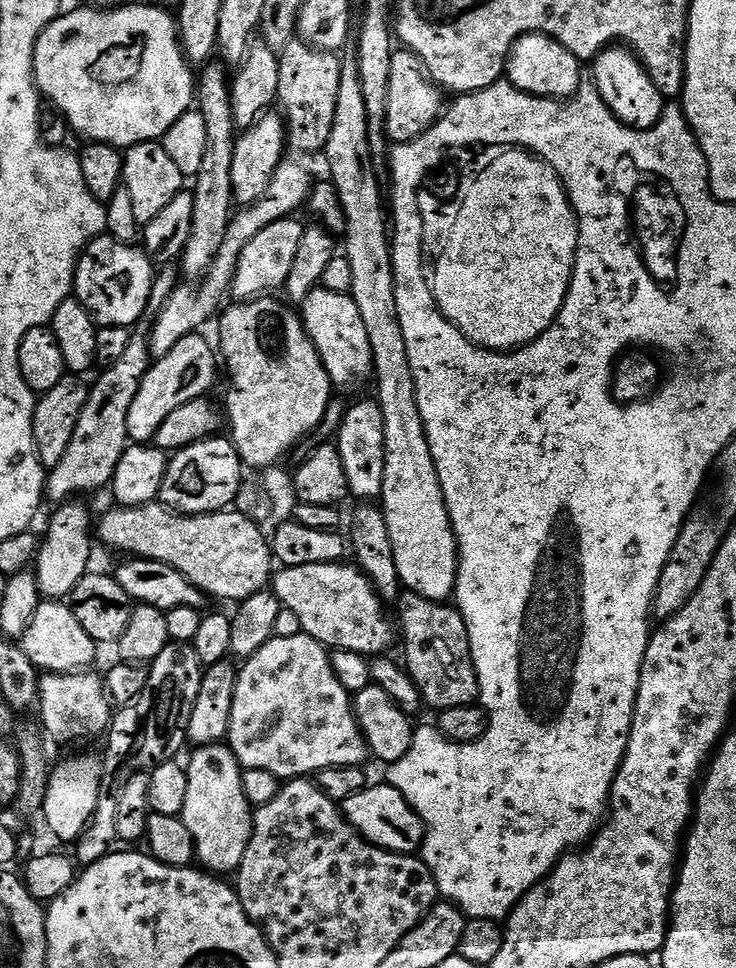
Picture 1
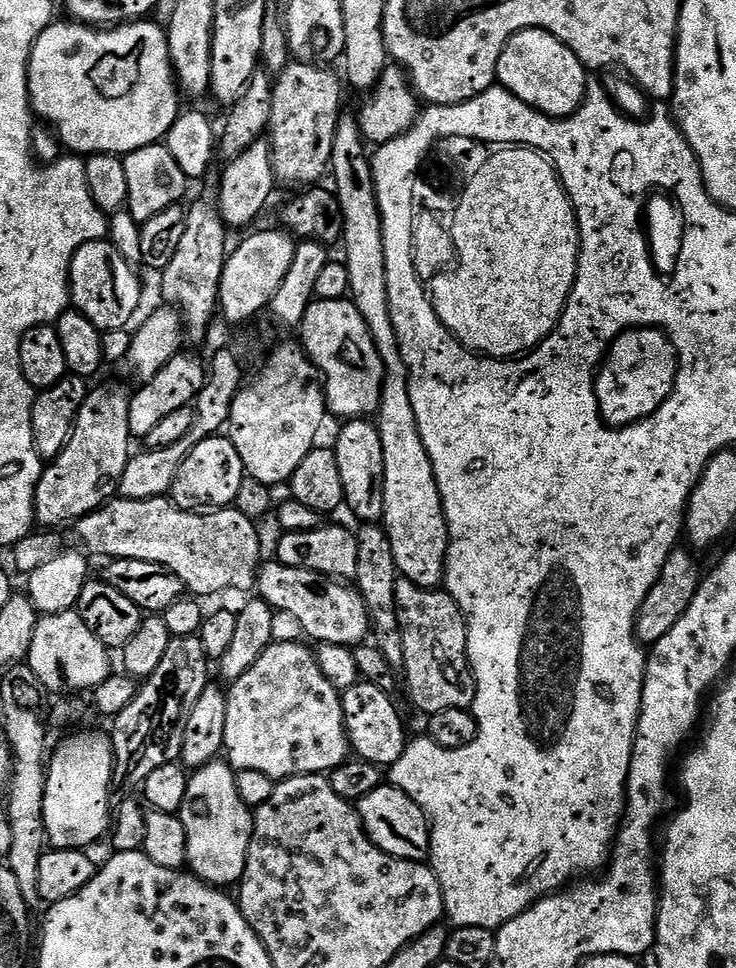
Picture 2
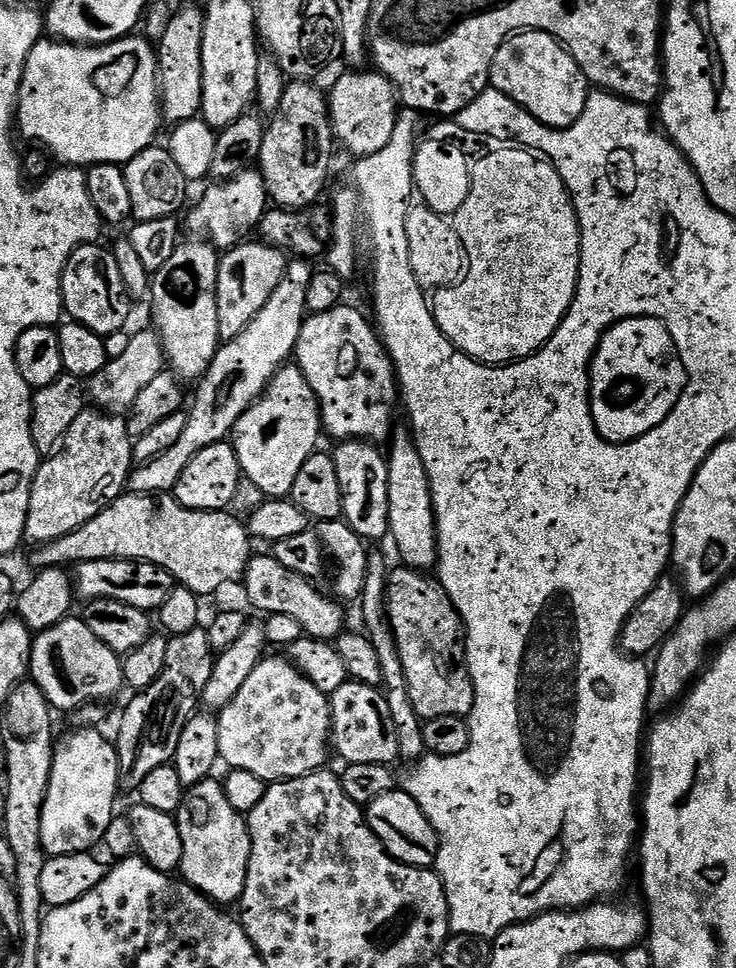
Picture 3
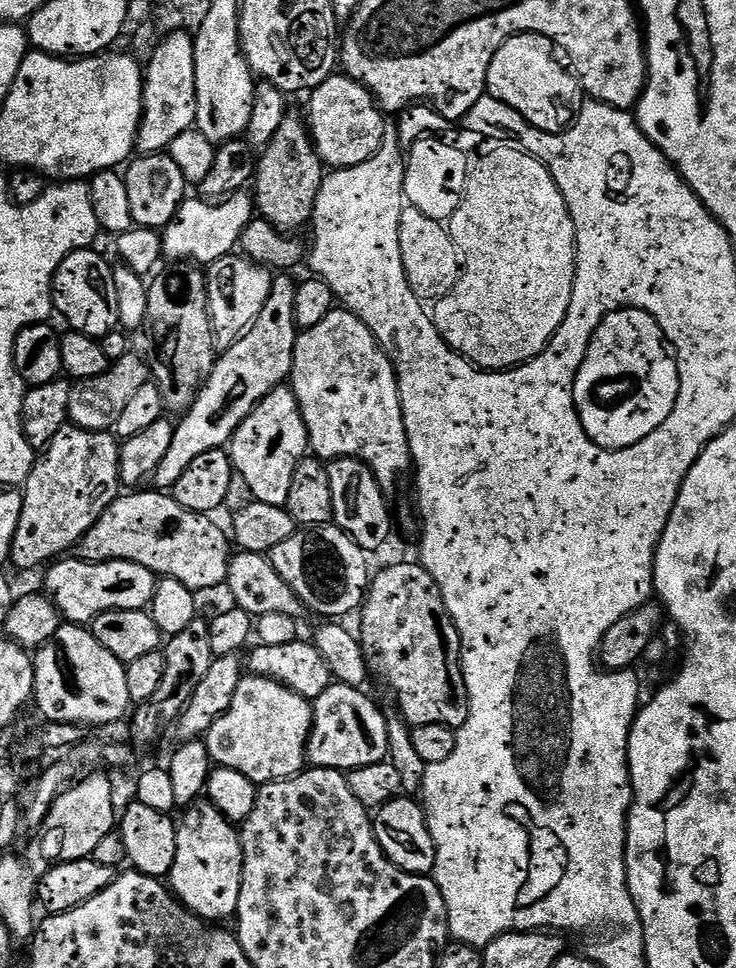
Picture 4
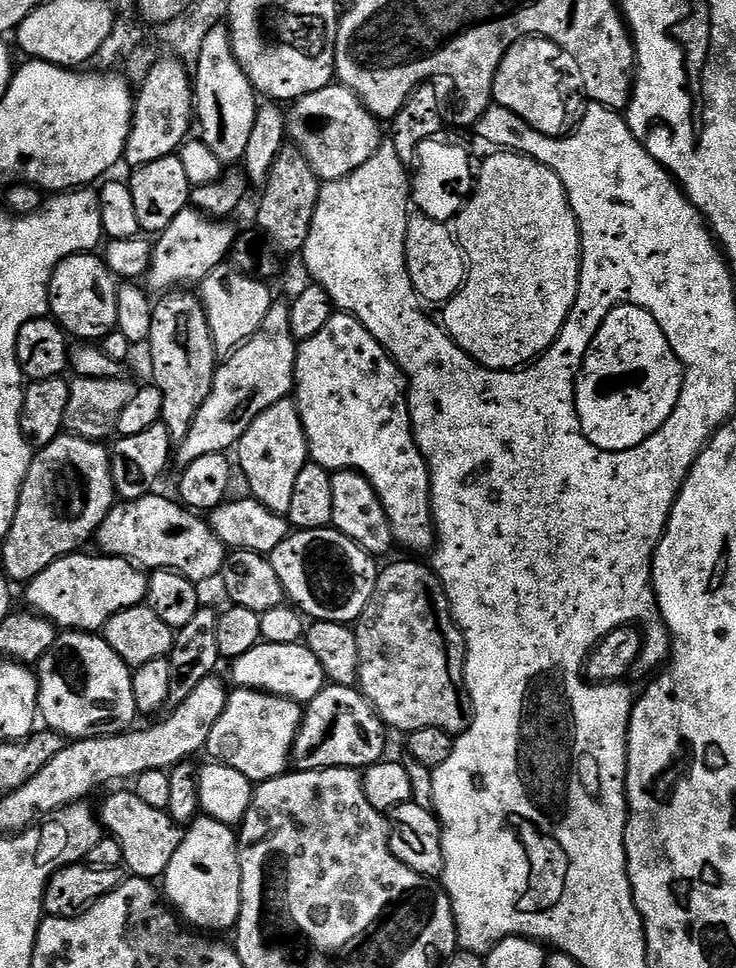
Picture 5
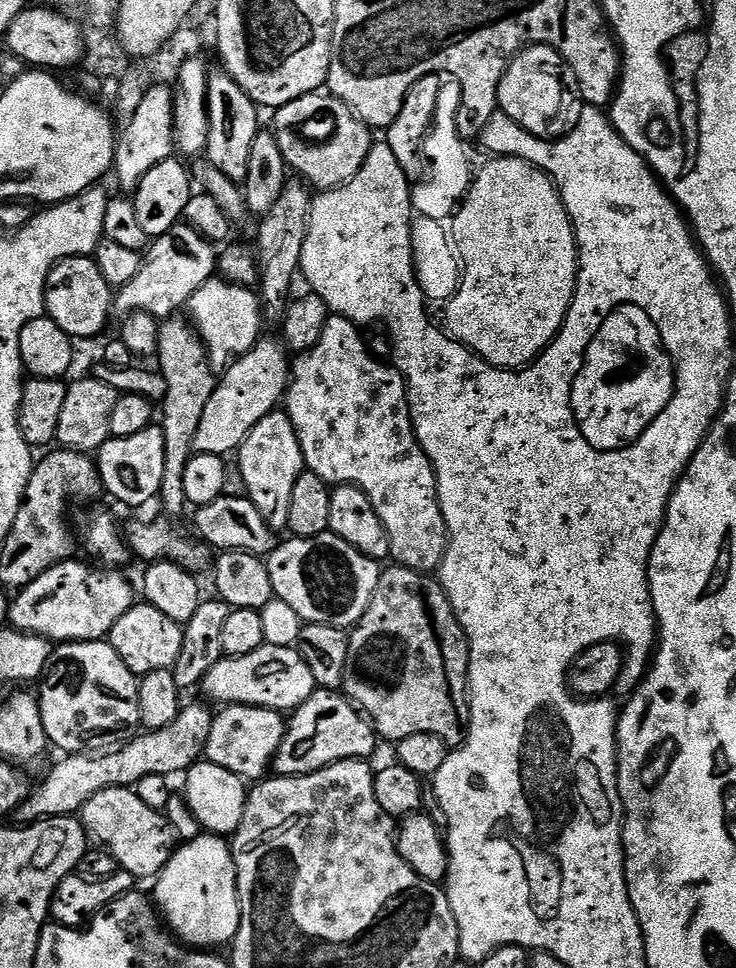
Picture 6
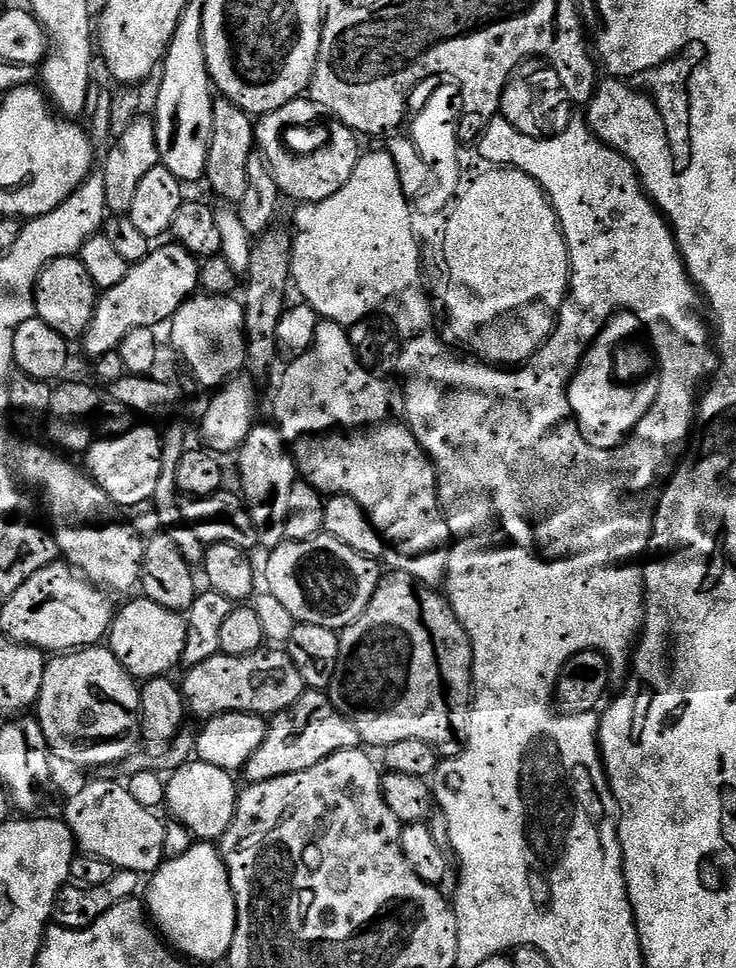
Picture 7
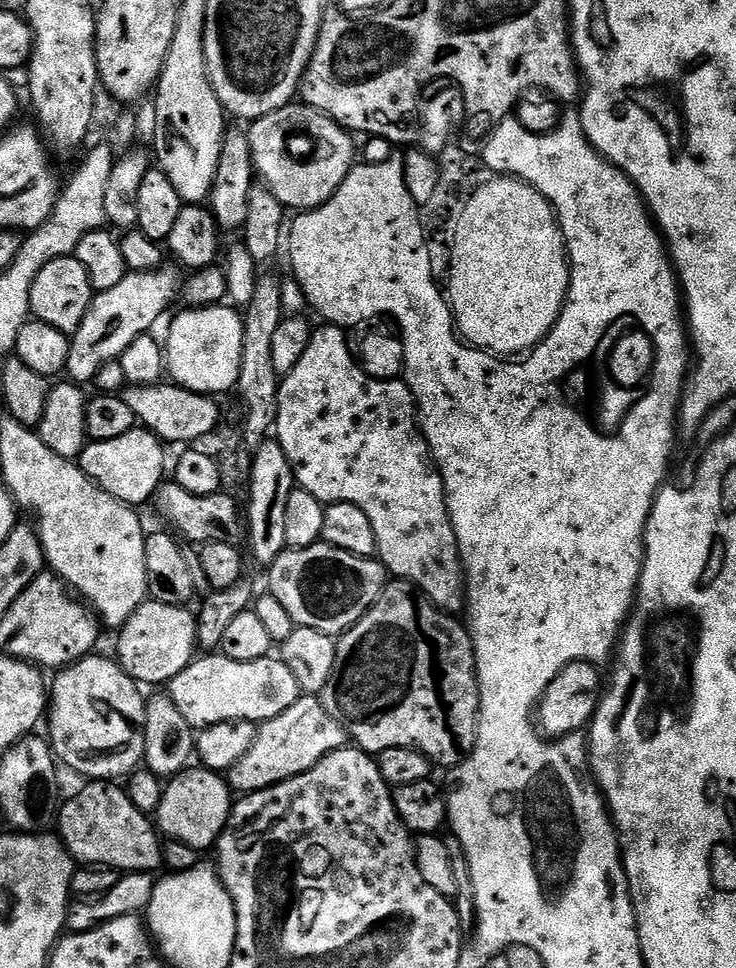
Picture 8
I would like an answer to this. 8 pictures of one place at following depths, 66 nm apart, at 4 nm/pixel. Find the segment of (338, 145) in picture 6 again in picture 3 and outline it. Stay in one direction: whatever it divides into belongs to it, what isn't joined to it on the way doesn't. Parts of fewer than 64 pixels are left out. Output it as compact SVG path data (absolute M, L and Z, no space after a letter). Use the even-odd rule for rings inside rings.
M348 70L345 76L340 76L333 86L328 97L328 119L332 122L333 137L348 152L353 152L353 157L363 158L370 154L378 154L386 142L390 142L390 134L394 134L396 117L398 115L398 97L396 87L387 80L381 72L375 70Z

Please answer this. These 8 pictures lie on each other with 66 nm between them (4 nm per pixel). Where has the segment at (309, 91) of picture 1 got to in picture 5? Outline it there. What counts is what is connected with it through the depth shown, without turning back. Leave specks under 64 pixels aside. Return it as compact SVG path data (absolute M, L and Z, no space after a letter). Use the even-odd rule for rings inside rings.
M285 146L274 158L274 166L268 175L268 181L262 185L264 192L260 196L260 209L256 212L259 231L268 238L268 243L277 253L303 253L304 243L310 234L314 222L314 210L318 206L321 179L310 166L310 162L300 149Z

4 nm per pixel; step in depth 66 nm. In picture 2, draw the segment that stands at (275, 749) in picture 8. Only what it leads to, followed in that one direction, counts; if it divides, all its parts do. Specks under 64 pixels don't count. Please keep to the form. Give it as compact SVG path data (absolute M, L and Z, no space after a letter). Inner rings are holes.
M363 682L350 686L342 693L344 702L344 725L348 731L348 743L357 757L377 766L391 766L402 758L406 747L404 722L396 709L393 697L378 690L378 686Z

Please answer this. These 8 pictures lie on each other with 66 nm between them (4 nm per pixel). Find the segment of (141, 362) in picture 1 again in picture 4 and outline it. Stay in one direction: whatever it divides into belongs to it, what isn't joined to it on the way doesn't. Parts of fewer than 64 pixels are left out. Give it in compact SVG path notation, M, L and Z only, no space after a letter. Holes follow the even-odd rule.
M71 422L54 434L48 447L43 449L42 455L32 465L32 473L24 483L24 505L18 518L18 530L14 530L10 564L28 572L39 564L51 565L75 549L86 530L90 530L90 526L94 526L94 522L98 522L98 518L102 518L105 510L121 495L120 446L121 441L111 431L91 432L77 428Z

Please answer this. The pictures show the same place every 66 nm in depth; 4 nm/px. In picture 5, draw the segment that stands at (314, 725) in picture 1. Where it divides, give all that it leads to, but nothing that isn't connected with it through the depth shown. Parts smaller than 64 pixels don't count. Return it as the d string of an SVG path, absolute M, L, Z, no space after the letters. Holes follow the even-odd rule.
M233 687L228 693L226 710L214 722L206 749L215 763L230 766L238 774L246 774L253 782L273 780L289 771L294 738L300 729L301 705L295 700L255 692L249 688Z

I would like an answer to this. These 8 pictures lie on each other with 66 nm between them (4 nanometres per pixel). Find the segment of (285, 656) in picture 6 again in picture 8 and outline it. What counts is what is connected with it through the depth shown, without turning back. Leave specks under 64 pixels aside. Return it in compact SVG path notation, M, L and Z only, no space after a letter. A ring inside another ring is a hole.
M222 654L202 656L193 659L192 663L186 666L186 670L182 670L182 674L175 676L166 685L166 695L174 702L174 706L178 706L182 718L190 722L193 730L203 730L222 722L263 722L270 718L278 718L282 710L294 706L294 702L302 695L298 678L290 674L290 666L286 666L286 662L282 662L275 655L269 654L254 662L234 662L234 658L226 658Z

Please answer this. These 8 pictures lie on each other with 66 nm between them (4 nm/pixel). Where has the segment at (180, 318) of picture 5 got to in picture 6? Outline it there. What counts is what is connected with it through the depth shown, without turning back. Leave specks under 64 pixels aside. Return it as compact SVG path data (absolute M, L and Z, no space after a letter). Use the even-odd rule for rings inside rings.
M168 318L160 324L157 335L155 359L160 360L158 371L166 382L166 394L162 401L164 417L159 417L158 427L162 430L162 438L166 438L166 466L162 469L162 486L158 504L164 507L163 515L169 521L183 514L188 504L186 490L182 487L182 477L186 475L188 459L194 455L194 434L198 434L198 422L202 422L202 413L206 410L206 402L210 402L210 394L214 394L218 383L208 363L208 352L204 349L204 341L200 333L192 327L187 319Z

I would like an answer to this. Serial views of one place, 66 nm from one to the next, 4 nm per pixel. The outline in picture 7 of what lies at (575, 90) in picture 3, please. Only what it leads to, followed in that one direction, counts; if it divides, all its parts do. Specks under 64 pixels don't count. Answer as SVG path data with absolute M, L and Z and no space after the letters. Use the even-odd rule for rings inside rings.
M539 58L524 61L508 79L508 85L500 96L500 115L510 122L510 126L522 130L522 134L530 134L530 138L535 140L564 132L574 118L572 111L574 105L562 78L551 64Z

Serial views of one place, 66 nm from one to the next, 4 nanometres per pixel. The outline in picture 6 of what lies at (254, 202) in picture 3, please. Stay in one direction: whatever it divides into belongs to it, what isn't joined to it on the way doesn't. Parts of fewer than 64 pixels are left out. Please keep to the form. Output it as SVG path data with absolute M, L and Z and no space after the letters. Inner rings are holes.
M181 222L166 234L149 243L140 261L140 269L130 282L114 296L117 313L145 312L157 318L168 318L187 305L188 300L216 272L217 249L211 240L205 240L194 229Z

